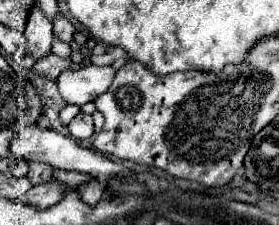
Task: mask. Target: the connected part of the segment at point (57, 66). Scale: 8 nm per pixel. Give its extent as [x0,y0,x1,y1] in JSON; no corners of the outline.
[34,55,72,77]

